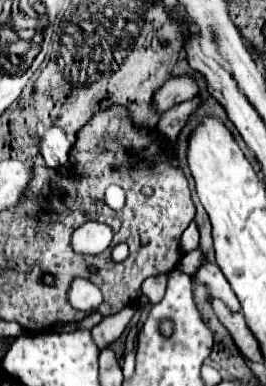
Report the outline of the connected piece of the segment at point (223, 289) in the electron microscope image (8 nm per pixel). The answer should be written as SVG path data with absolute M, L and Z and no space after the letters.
M211 261L211 263L203 263L203 265L199 267L199 271L195 273L193 279L195 279L197 285L201 285L201 287L207 289L207 293L209 293L211 299L223 301L233 313L239 313L239 311L241 311L239 301L237 301L237 297L233 295L231 287L229 287L225 275L221 273L221 269L217 267L217 263L213 263L213 261Z

